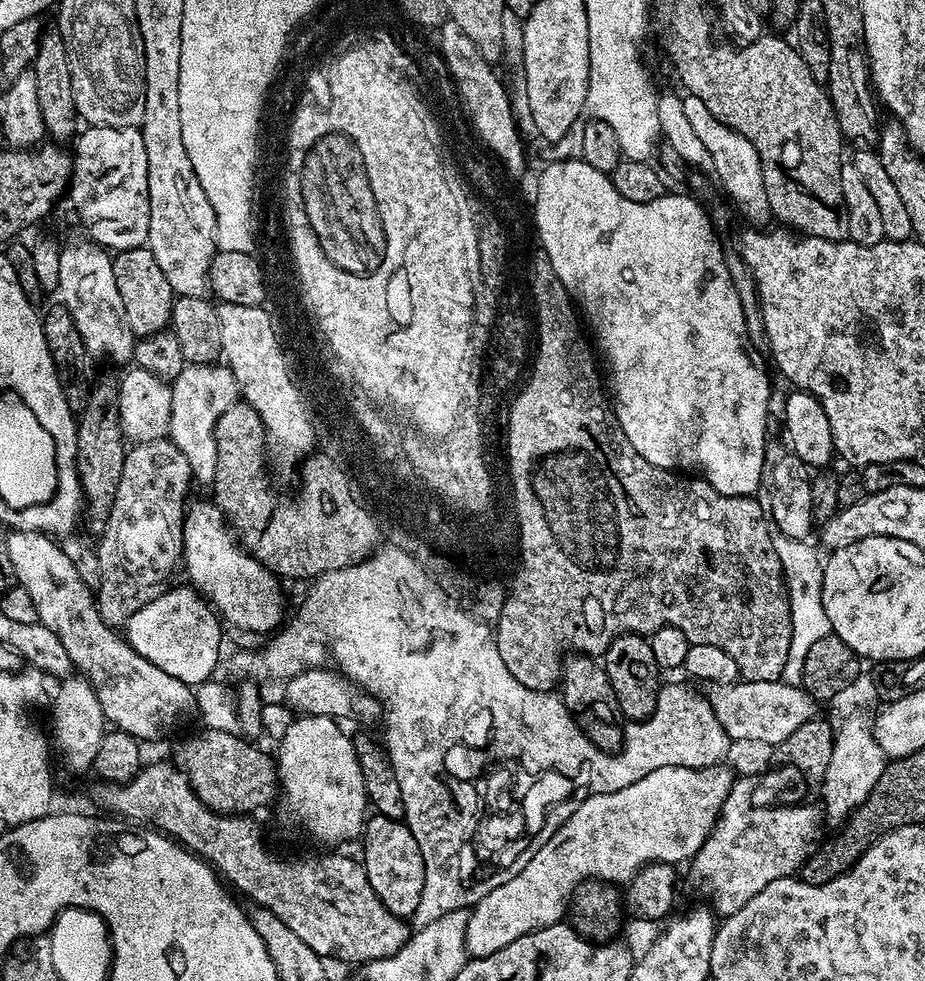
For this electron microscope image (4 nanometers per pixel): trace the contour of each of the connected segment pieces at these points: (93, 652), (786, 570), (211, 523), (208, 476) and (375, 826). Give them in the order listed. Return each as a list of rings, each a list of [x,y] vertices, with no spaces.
[[[12,530],[8,532],[8,557],[12,563],[12,576],[19,587],[34,598],[34,606],[38,610],[39,623],[45,624],[66,646],[66,654],[70,654],[73,667],[87,680],[89,686],[98,694],[98,706],[102,706],[105,721],[113,729],[128,732],[140,742],[156,740],[163,732],[168,732],[183,716],[196,712],[196,693],[186,682],[170,677],[165,671],[154,666],[153,662],[140,657],[119,631],[105,624],[96,609],[96,602],[90,588],[78,576],[73,562],[66,558],[59,543],[43,532],[25,532]]]
[[[773,531],[772,541],[779,564],[782,566],[785,591],[788,593],[791,610],[791,652],[787,656],[783,679],[787,683],[795,683],[798,676],[804,673],[805,659],[808,657],[810,646],[824,636],[828,628],[829,618],[826,617],[825,608],[822,606],[821,594],[824,567],[821,556],[818,556],[809,541],[788,538],[778,531]]]
[[[211,499],[196,500],[193,504],[191,501],[187,505],[184,513],[182,568],[192,576],[191,586],[210,601],[212,608],[228,624],[232,623],[230,625],[233,629],[244,629],[249,634],[256,634],[268,631],[271,633],[281,627],[277,577],[241,550],[224,518],[224,511]]]
[[[220,362],[211,364],[188,364],[176,380],[171,381],[170,426],[167,439],[182,450],[186,462],[190,462],[193,477],[201,480],[204,486],[211,485],[218,466],[218,446],[216,427],[218,418],[228,407],[237,403],[236,379],[230,368]]]
[[[379,814],[367,817],[362,833],[363,840],[362,863],[366,878],[370,878],[370,886],[374,886],[374,894],[378,894],[382,904],[394,915],[410,918],[421,901],[426,875],[418,840],[414,838],[404,820],[386,818]]]

